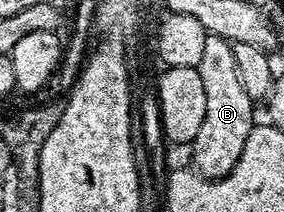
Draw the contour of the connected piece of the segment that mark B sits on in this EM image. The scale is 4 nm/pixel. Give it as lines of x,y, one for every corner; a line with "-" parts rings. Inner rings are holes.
207,34
204,52
200,55
200,64
197,67
200,80
204,80
204,120
192,143
192,166
204,178
225,178
240,160
240,152
244,152
244,140
248,140
251,128
256,125
256,102
251,91
240,80
234,43
230,39

